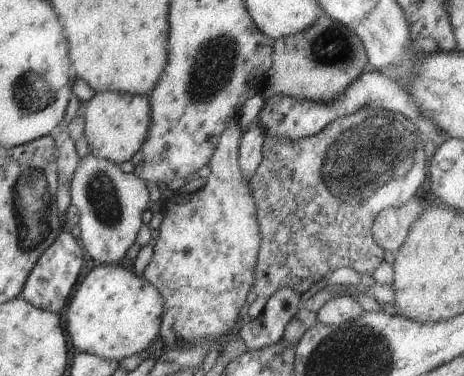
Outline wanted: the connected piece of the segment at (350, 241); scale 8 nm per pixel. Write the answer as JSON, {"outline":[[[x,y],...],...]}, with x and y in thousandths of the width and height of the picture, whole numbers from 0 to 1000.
{"outline":[[[784,285],[774,290],[765,303],[750,303],[722,316],[675,362],[644,372],[575,362],[567,386],[565,428],[552,447],[552,455],[537,471],[537,495],[554,545],[554,580],[565,628],[545,758],[545,785],[550,793],[539,803],[534,822],[543,846],[565,838],[571,811],[593,774],[608,766],[629,766],[644,782],[653,782],[664,774],[672,753],[688,747],[703,726],[711,726],[711,721],[720,721],[731,710],[754,710],[780,731],[804,731],[810,713],[828,694],[828,662],[810,646],[800,606],[813,566],[841,548],[860,553],[864,545],[871,545],[905,508],[907,492],[914,487],[914,476],[918,476],[914,471],[918,465],[914,460],[914,439],[918,439],[914,386],[920,364],[909,351],[905,351],[905,359],[892,354],[897,348],[892,338],[897,338],[892,324],[864,301],[845,293],[819,295],[819,290]]]}

